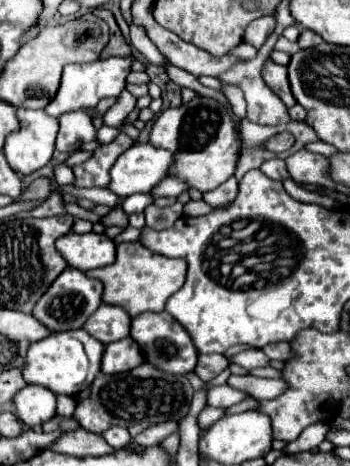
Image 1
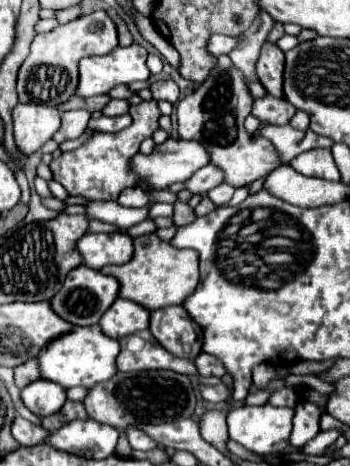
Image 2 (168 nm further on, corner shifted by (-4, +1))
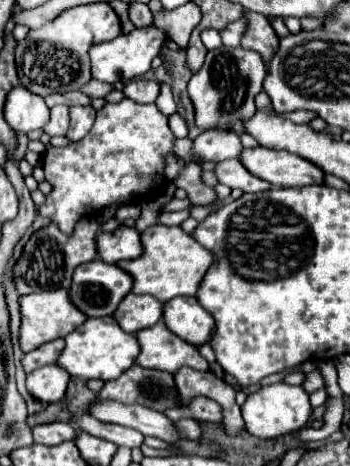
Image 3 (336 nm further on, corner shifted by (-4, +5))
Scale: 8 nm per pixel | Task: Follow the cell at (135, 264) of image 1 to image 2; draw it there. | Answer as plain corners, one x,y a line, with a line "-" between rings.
144,234
134,238
134,256
122,266
104,266
104,274
114,276
120,282
120,298
132,300
148,310
158,310
174,304
182,304
198,286
198,252
178,250
168,242
162,242
156,234

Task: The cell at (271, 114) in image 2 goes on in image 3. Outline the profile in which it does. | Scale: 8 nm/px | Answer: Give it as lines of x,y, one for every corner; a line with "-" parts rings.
296,110
296,112
288,112
288,114
284,114
284,118
296,122
296,124
308,124
308,122
312,122
312,120
316,118
316,114
310,112
310,110

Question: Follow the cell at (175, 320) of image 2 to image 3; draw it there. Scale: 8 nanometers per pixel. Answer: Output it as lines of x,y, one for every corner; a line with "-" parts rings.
180,296
168,300
164,306
164,322
176,336
196,346
208,342
214,334
214,318
200,308
196,298

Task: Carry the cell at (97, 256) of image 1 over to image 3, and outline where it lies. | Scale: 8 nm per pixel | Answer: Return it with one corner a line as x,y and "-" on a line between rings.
122,226
106,234
100,232
96,240
98,240
98,256
110,264
116,264
120,260
138,258
144,250
140,242
140,232
128,226

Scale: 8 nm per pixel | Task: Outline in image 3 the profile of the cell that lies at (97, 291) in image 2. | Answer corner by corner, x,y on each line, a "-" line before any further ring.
96,258
96,260
76,268
74,278
72,278
72,286
70,286
70,298
90,318
92,316
98,316
98,318
110,316
110,314
114,314
114,310
118,308
122,298
132,290
132,284
134,282
128,272
124,272
116,264
106,264
100,258

